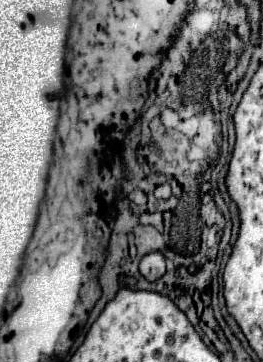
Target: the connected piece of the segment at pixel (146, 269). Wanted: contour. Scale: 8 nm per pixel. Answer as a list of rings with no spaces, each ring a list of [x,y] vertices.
[[[148,253],[142,261],[140,261],[140,273],[148,279],[148,281],[156,281],[166,273],[166,263],[164,263],[164,255],[162,253]]]

